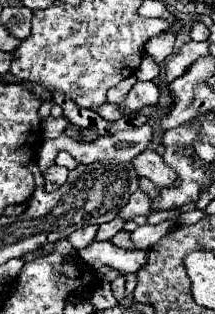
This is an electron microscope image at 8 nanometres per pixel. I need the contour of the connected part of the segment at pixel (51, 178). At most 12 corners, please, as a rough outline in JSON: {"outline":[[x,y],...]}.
{"outline":[[51,166],[45,172],[45,192],[65,184],[69,170]]}

